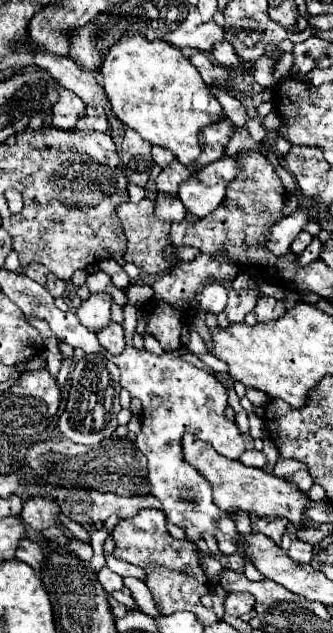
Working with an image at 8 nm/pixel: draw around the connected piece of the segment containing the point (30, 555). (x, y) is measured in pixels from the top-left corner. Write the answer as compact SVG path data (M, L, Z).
M22 539L18 549L16 549L16 559L28 563L36 573L40 573L40 565L44 565L44 551L38 543L30 541L30 539Z

